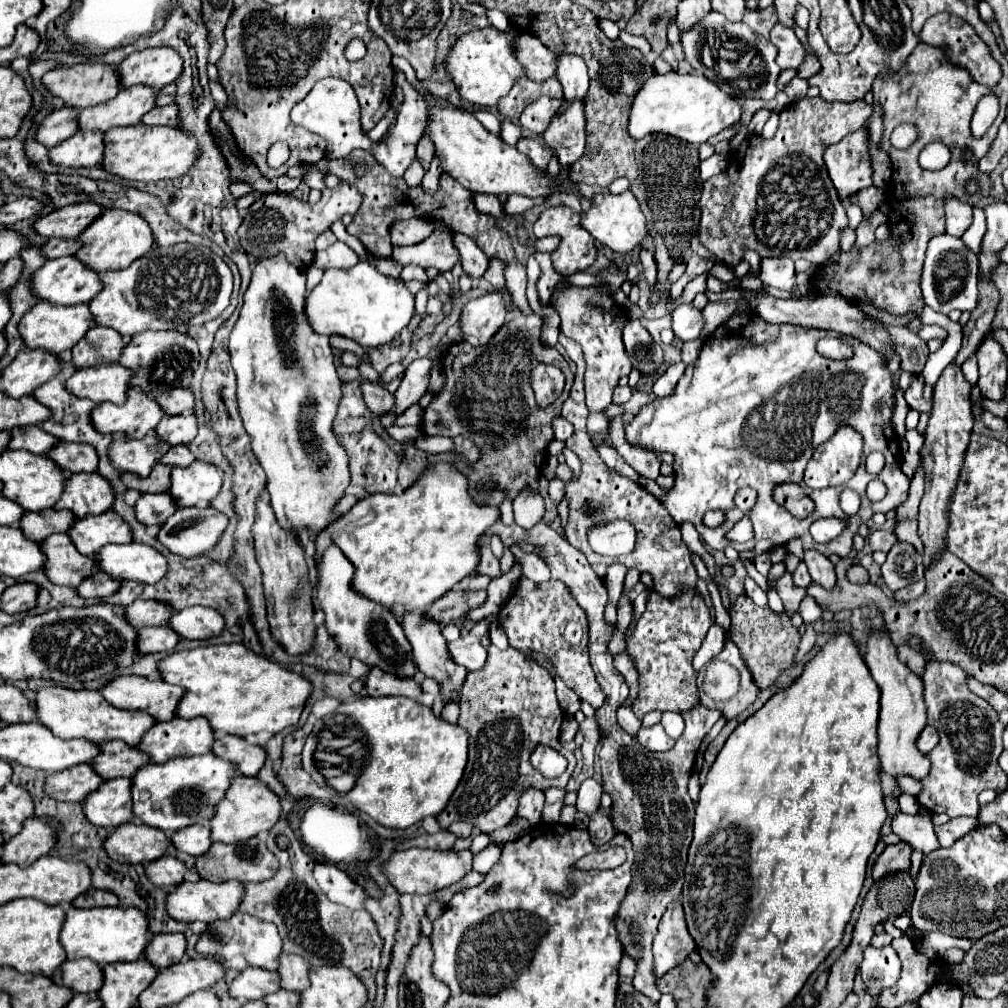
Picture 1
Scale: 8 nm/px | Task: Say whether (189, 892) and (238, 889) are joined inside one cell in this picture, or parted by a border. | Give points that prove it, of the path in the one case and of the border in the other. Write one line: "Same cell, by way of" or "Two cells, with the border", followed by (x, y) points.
Same cell, by way of (213, 890)

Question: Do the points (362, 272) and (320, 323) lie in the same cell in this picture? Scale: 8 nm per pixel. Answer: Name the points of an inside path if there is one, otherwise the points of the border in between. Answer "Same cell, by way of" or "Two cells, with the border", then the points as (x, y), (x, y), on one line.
Same cell, by way of (342, 296)

